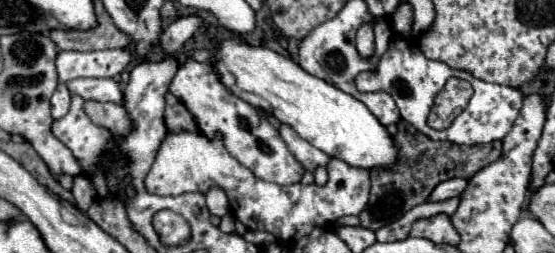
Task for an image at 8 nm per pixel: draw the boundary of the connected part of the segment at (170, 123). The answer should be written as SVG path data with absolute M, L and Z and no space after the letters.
M171 93L165 95L167 107L165 107L165 127L167 133L183 133L183 131L191 131L197 133L197 125L193 121L193 115L185 109L185 105L173 97Z

